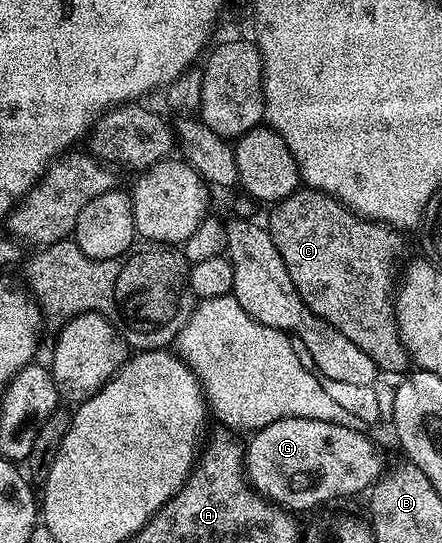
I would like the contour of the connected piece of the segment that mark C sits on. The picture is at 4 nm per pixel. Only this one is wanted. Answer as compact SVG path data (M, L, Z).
M307 186L292 192L273 208L276 209L273 210L268 222L266 221L266 229L286 264L290 279L297 287L302 302L318 318L325 319L339 333L354 342L359 350L368 354L381 373L407 373L410 368L408 347L402 342L400 327L396 321L398 277L402 272L400 259L404 256L404 240L400 236L403 235L391 224L365 220L344 207L335 196L328 196Z

